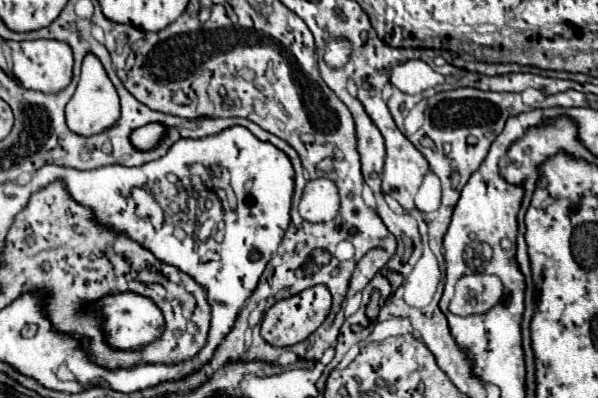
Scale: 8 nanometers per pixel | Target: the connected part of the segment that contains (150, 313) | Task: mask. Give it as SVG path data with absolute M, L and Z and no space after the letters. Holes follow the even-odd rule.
M135 291L133 293L105 295L105 297L97 299L97 301L81 305L79 311L81 313L97 311L105 343L113 351L127 351L127 349L145 347L145 345L153 343L155 339L159 339L163 335L163 331L165 331L165 317L161 315L161 309L157 307L157 303L153 303L153 299L149 299L145 295L137 295ZM125 307L129 307L129 309L125 309Z

